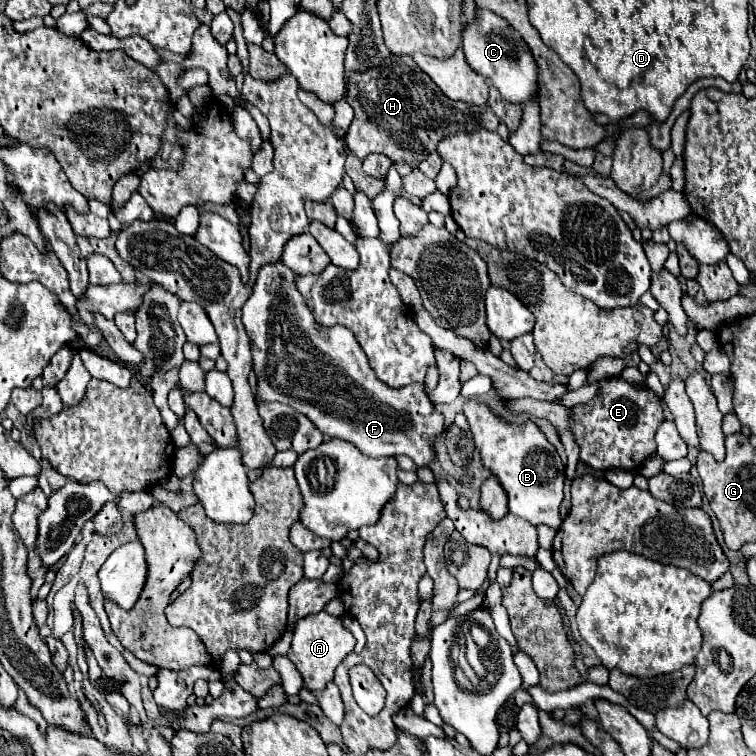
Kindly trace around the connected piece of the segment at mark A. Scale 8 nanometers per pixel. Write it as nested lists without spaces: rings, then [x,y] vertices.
[[[317,612],[317,614],[309,614],[309,616],[301,618],[295,624],[293,642],[291,642],[287,656],[297,666],[297,670],[301,672],[305,688],[319,690],[319,688],[325,688],[325,684],[333,680],[335,668],[353,650],[353,646],[355,646],[355,638],[349,630],[343,628],[339,618],[329,616],[327,612]]]

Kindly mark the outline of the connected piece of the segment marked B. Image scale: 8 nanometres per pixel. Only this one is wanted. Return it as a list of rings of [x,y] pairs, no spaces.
[[[471,398],[463,404],[463,414],[467,416],[483,466],[507,492],[509,512],[513,516],[525,518],[533,526],[545,524],[557,530],[563,522],[559,516],[559,506],[563,500],[563,462],[539,426],[531,420],[523,424],[505,422],[497,412],[477,398]]]

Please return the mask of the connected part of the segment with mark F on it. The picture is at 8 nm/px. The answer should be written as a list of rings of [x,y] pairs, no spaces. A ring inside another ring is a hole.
[[[281,262],[267,264],[259,270],[253,294],[243,306],[243,324],[251,338],[253,370],[257,374],[257,400],[291,404],[297,412],[305,414],[325,438],[343,438],[353,442],[367,456],[409,456],[419,468],[431,466],[437,460],[435,440],[443,436],[443,414],[427,398],[423,384],[409,384],[403,388],[391,388],[383,384],[375,370],[369,366],[369,358],[359,346],[355,334],[341,325],[321,328],[305,304],[303,294],[295,288],[295,274]]]

